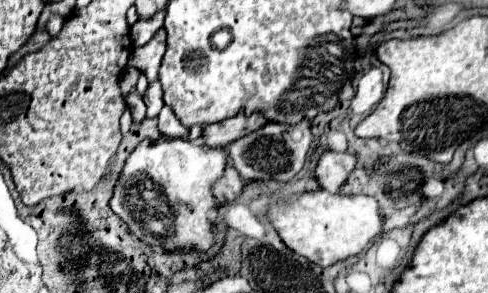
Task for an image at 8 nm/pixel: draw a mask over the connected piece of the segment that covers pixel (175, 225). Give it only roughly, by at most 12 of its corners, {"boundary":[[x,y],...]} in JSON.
{"boundary":[[145,140],[111,208],[149,246],[207,252],[229,156]]}

